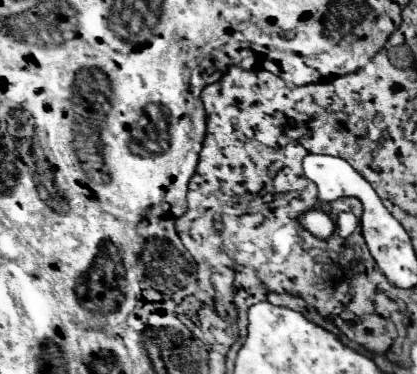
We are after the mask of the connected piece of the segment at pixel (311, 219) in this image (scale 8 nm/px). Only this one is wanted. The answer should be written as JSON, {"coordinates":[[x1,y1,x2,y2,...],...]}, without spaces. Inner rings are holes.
{"coordinates":[[310,210,304,216,300,216,300,222,306,230,310,230,318,238,328,238,330,236,330,216,322,210]]}

